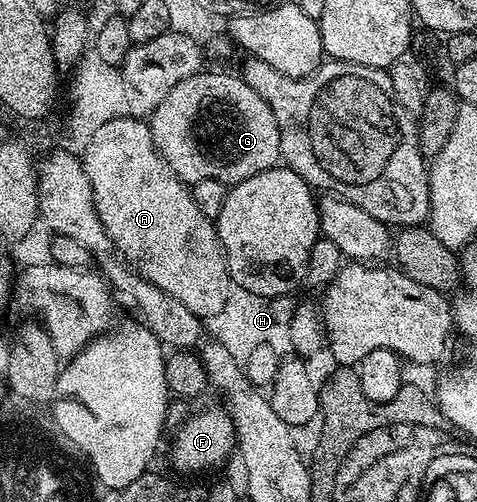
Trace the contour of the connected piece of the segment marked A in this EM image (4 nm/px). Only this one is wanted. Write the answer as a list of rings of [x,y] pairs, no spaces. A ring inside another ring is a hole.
[[[121,117],[106,122],[95,130],[82,156],[86,177],[92,186],[92,200],[104,231],[112,238],[113,248],[133,271],[158,289],[186,305],[200,320],[215,317],[226,305],[230,290],[228,266],[216,224],[194,205],[189,184],[176,178],[175,173],[156,151],[147,122],[140,117]]]

